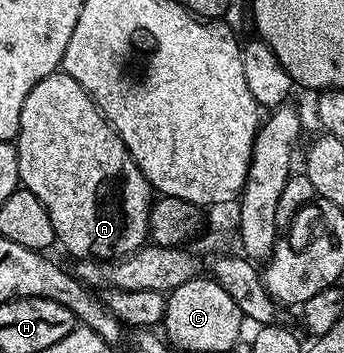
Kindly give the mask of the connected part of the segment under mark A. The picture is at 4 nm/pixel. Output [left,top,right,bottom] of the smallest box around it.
[16,72,152,260]

